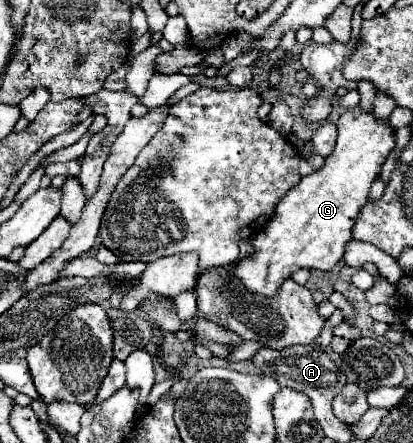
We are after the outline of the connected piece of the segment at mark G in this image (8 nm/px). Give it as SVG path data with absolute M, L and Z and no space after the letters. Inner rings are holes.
M359 107L347 109L339 117L337 127L337 143L333 153L325 157L323 167L303 177L277 203L269 225L249 239L253 253L233 265L233 275L237 275L249 293L273 297L283 281L301 267L333 269L341 261L345 245L353 239L353 219L361 205L365 205L375 175L395 147L395 137L389 123L377 121L373 113L365 113Z

